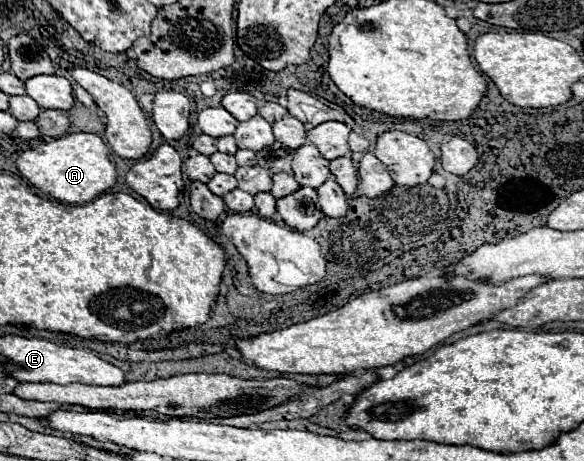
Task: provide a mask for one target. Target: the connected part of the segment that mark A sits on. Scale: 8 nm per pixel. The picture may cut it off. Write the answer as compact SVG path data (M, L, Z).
M68 133L36 149L28 149L16 159L16 167L48 199L70 205L88 203L116 183L112 149L94 133Z

